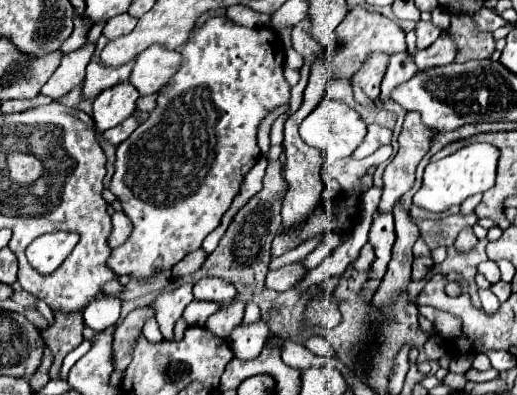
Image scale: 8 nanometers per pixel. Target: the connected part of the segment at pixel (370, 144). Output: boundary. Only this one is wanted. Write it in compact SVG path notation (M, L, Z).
M368 125L368 135L366 135L364 141L358 145L358 149L352 153L352 157L354 157L354 159L364 159L364 157L368 157L368 155L374 153L380 145L390 143L390 137L392 137L392 131L390 131L390 129L380 127L380 125Z

